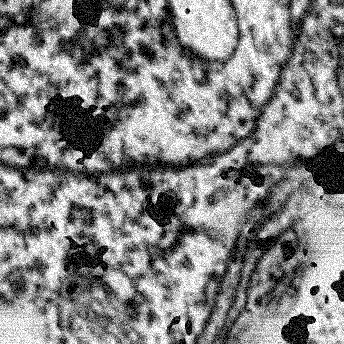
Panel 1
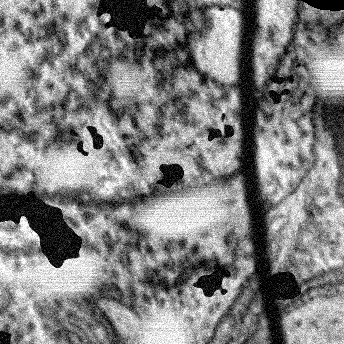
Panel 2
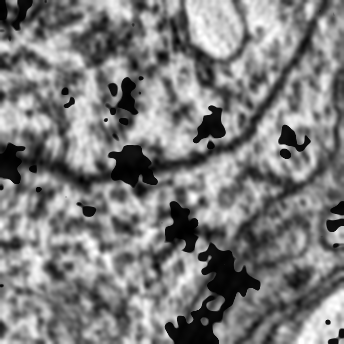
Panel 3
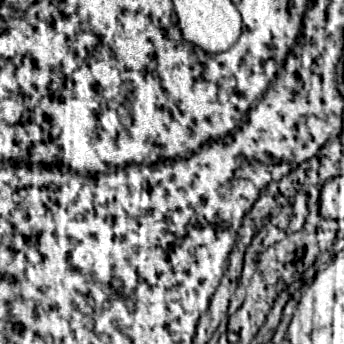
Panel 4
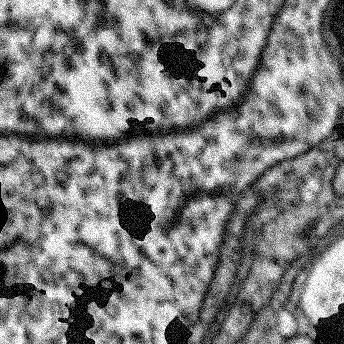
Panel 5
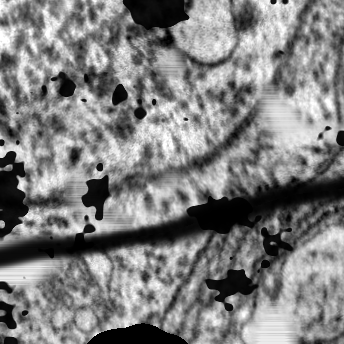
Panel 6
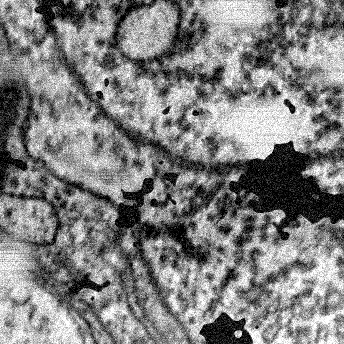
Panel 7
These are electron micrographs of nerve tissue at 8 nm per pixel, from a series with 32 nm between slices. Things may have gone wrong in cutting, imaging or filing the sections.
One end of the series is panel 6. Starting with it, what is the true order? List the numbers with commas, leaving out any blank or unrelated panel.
6, 2, 1, 3, 4, 5, 7

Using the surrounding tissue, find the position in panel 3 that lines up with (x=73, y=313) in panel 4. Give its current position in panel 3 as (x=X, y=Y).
(x=56, y=318)

